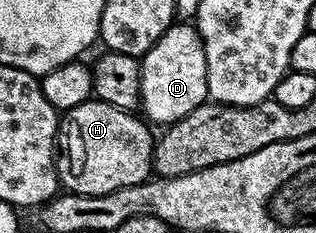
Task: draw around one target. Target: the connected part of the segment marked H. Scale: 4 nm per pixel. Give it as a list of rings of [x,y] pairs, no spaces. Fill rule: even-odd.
[[[99,99],[78,103],[78,107],[67,110],[62,145],[68,148],[67,188],[71,192],[110,195],[110,191],[140,185],[153,176],[154,136],[147,129],[149,126],[136,115],[135,112],[119,109]]]

